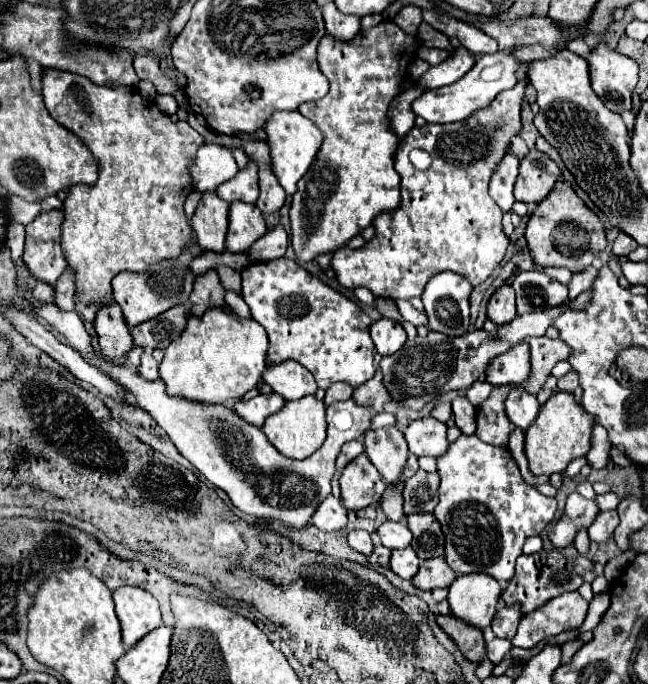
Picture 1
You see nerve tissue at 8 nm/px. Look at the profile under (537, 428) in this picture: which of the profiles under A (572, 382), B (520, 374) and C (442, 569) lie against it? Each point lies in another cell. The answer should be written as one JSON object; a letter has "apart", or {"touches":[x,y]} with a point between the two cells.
{"A":{"touches":[571,394]},"B":"apart","C":"apart"}

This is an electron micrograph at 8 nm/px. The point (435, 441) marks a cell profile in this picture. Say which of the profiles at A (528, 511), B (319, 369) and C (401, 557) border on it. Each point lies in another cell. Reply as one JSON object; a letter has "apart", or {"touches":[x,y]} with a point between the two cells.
{"A":{"touches":[444,452]},"B":"apart","C":"apart"}

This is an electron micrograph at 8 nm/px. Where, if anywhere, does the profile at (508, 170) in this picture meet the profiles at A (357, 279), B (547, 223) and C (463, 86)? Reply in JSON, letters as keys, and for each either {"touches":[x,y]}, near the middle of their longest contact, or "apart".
{"A":{"touches":[489,183]},"B":"apart","C":"apart"}

